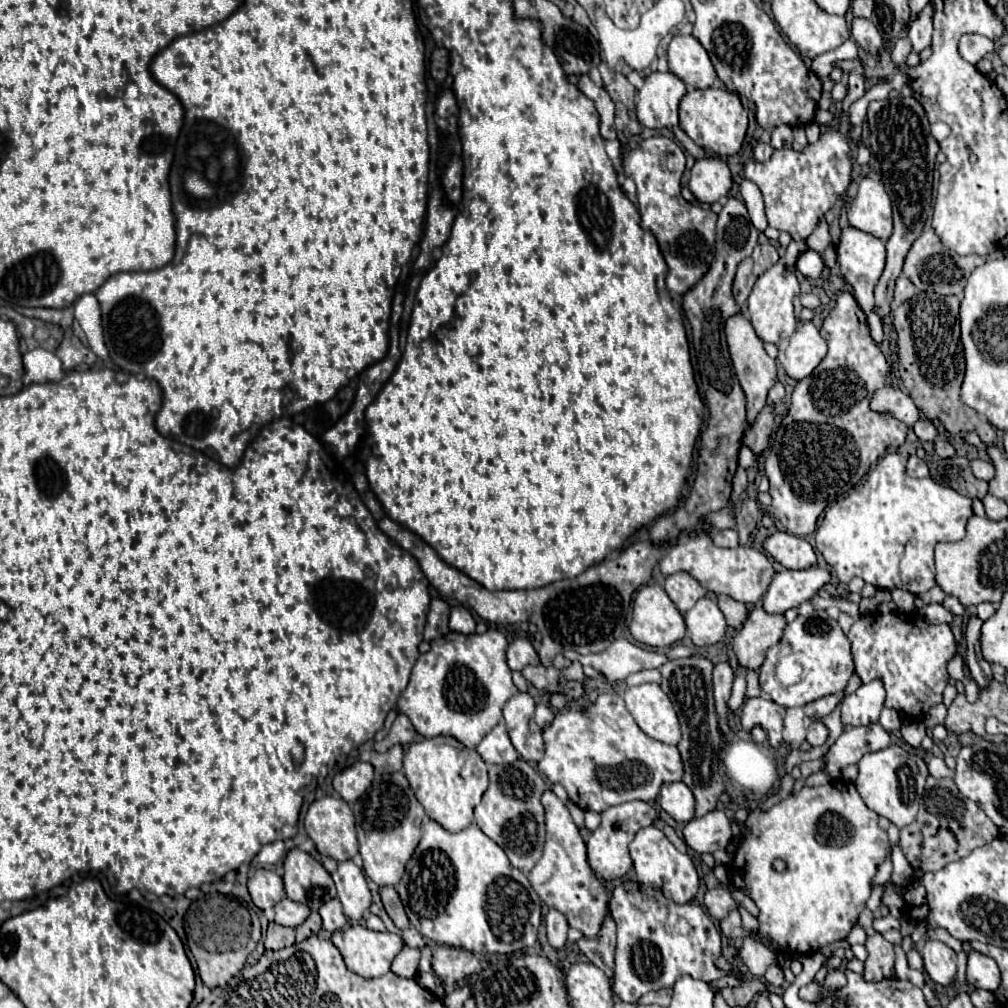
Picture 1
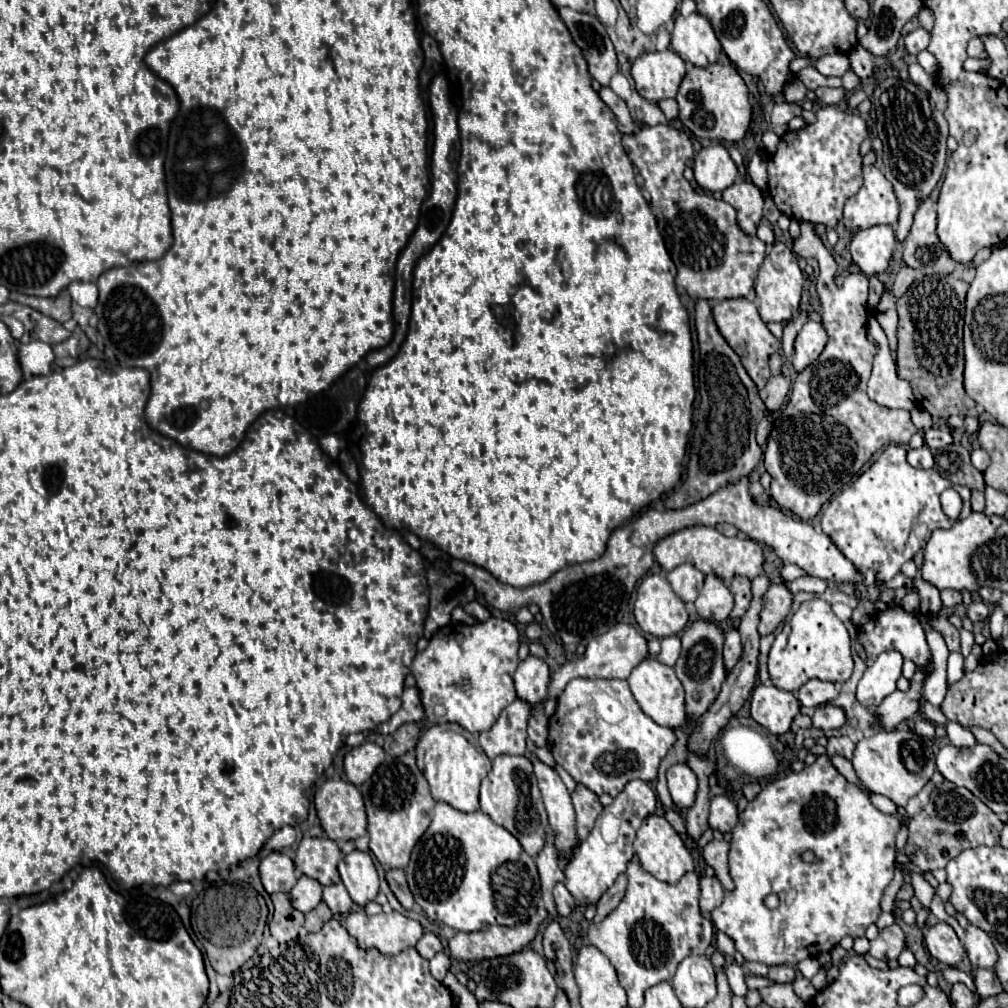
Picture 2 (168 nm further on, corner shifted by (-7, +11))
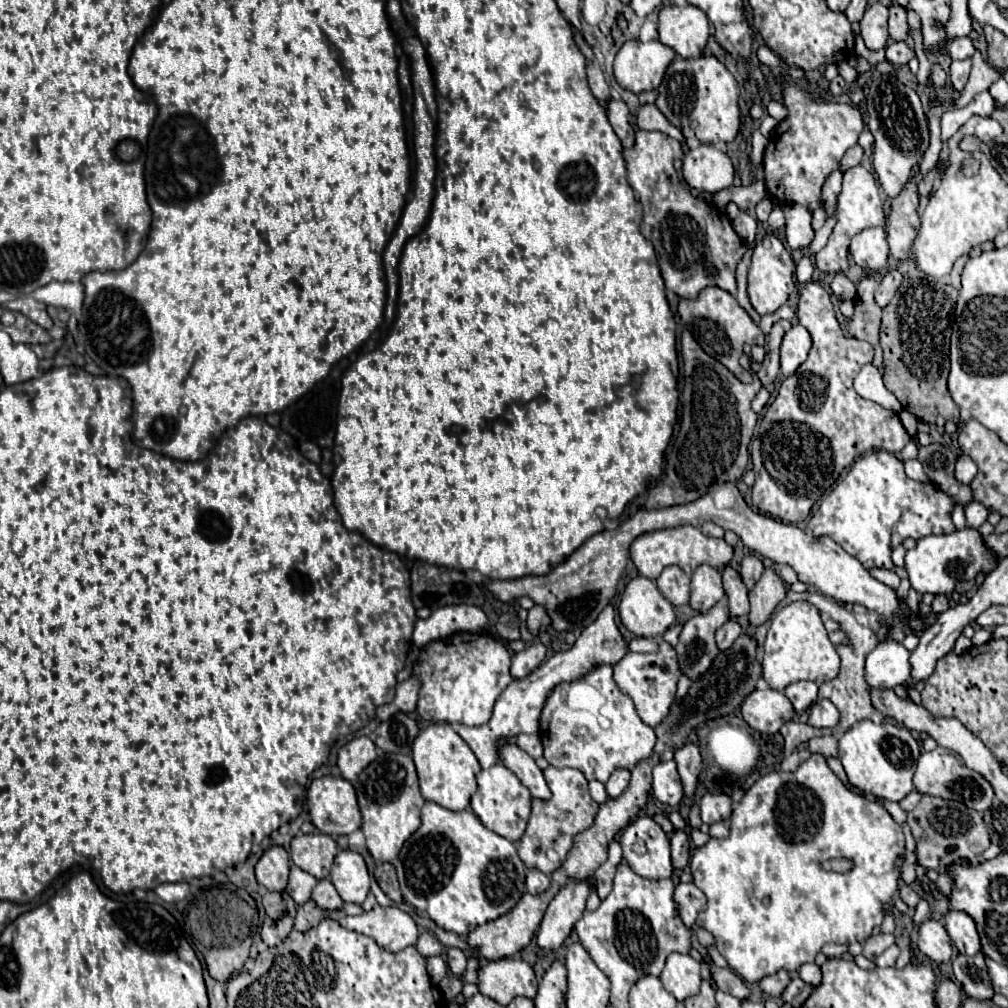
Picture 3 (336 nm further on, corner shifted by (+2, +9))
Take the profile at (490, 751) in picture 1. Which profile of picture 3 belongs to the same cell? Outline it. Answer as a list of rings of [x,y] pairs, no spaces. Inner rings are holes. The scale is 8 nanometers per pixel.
[[[609,604],[599,614],[599,618],[581,632],[581,636],[577,638],[577,642],[573,644],[571,650],[553,654],[527,678],[513,680],[503,690],[503,694],[497,698],[493,716],[485,726],[469,728],[463,724],[453,724],[453,728],[455,728],[455,732],[459,732],[459,736],[463,736],[463,740],[469,744],[469,748],[475,752],[481,768],[489,768],[499,762],[499,746],[503,742],[515,738],[521,732],[527,732],[527,734],[539,732],[539,716],[541,716],[543,704],[547,702],[547,696],[551,694],[551,688],[555,688],[555,684],[559,684],[563,680],[579,680],[579,678],[587,676],[587,672],[591,672],[591,668],[595,668],[595,664],[611,664],[613,666],[615,660],[621,660],[627,652],[629,652],[629,642],[619,632],[619,628],[613,620],[613,606]]]

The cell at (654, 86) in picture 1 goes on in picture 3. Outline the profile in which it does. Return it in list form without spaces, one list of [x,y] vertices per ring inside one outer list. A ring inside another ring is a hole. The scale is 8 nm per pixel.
[[[639,40],[625,42],[615,56],[615,78],[621,88],[635,94],[657,90],[673,58],[675,52],[659,40],[647,44]]]

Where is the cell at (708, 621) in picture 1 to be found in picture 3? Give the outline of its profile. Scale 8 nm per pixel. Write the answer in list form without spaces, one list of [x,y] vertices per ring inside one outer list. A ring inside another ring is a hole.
[[[707,564],[699,566],[691,578],[691,608],[697,612],[707,612],[723,596],[725,590],[721,586],[721,574]]]

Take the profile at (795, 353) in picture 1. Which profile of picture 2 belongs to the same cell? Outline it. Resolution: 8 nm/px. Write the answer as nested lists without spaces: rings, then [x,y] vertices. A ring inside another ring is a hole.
[[[808,320],[800,328],[794,340],[794,356],[792,356],[794,370],[802,372],[806,366],[810,366],[820,356],[826,342],[828,342],[828,334],[824,326],[820,326],[820,322],[816,320]]]

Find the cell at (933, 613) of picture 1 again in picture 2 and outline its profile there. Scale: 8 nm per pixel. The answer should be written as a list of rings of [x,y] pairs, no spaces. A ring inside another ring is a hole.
[[[972,602],[972,604],[968,606],[966,614],[970,616],[972,622],[980,622],[980,620],[984,620],[984,618],[990,616],[990,608],[988,608],[984,602],[980,602],[980,604],[974,604],[974,602]]]

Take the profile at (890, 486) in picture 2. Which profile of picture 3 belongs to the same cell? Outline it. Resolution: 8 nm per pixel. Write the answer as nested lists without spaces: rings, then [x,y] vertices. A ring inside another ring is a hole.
[[[879,450],[869,456],[857,458],[849,468],[849,472],[845,474],[845,478],[837,482],[831,490],[826,491],[820,500],[817,512],[809,520],[809,528],[813,530],[813,534],[833,538],[845,552],[855,556],[867,570],[885,568],[895,572],[895,566],[891,562],[891,530],[899,522],[901,514],[913,506],[917,508],[923,506],[923,518],[927,520],[925,522],[927,532],[921,537],[931,534],[951,534],[955,530],[951,522],[951,512],[955,508],[955,502],[951,500],[951,496],[935,488],[931,482],[911,480],[903,470],[903,462],[893,452],[887,450]]]

